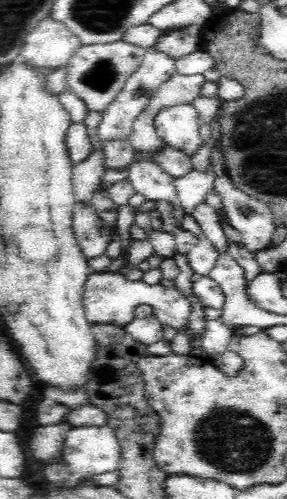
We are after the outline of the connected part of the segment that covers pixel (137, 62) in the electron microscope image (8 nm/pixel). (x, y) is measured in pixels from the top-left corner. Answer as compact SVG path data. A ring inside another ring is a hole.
M123 40L109 44L81 46L65 67L68 88L90 109L103 113L128 80L139 70L146 56L146 49Z

